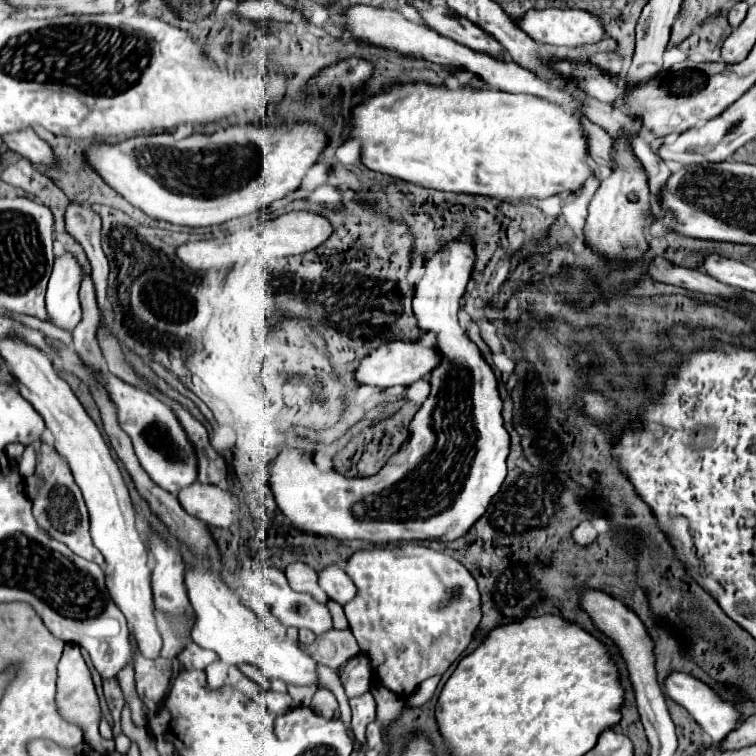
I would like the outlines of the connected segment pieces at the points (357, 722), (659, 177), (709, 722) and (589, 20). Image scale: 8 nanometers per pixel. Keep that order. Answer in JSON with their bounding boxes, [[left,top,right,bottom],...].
[[350,692,376,744],[630,134,672,202],[664,672,742,744],[514,10,604,46]]

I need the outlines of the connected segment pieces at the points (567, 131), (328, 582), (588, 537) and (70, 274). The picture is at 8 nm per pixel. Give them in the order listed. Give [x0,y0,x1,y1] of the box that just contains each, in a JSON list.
[[350,82,594,200],[320,566,356,606],[572,520,598,546],[46,252,84,332]]

